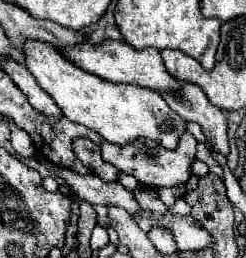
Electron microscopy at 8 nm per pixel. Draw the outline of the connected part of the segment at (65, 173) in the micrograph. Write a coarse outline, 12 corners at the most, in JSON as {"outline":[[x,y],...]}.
{"outline":[[45,163],[91,205],[141,211],[133,191],[105,183],[97,175],[77,175],[67,167]]}

